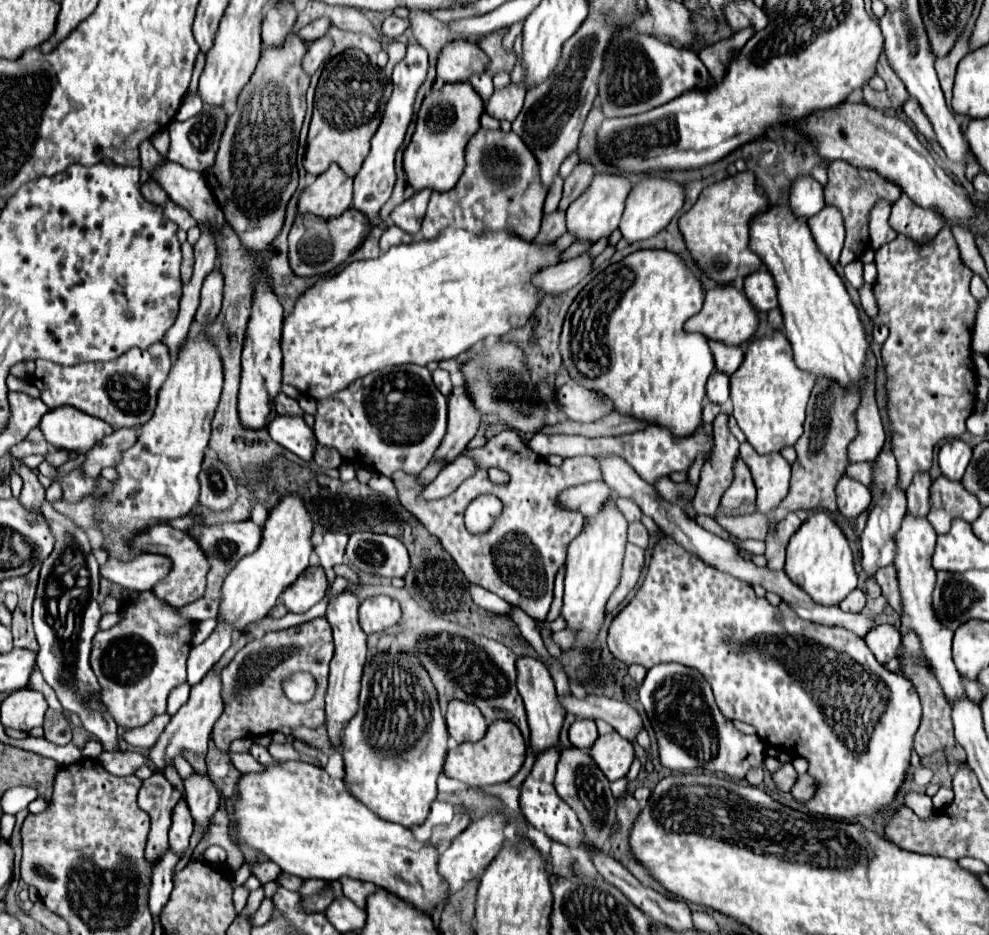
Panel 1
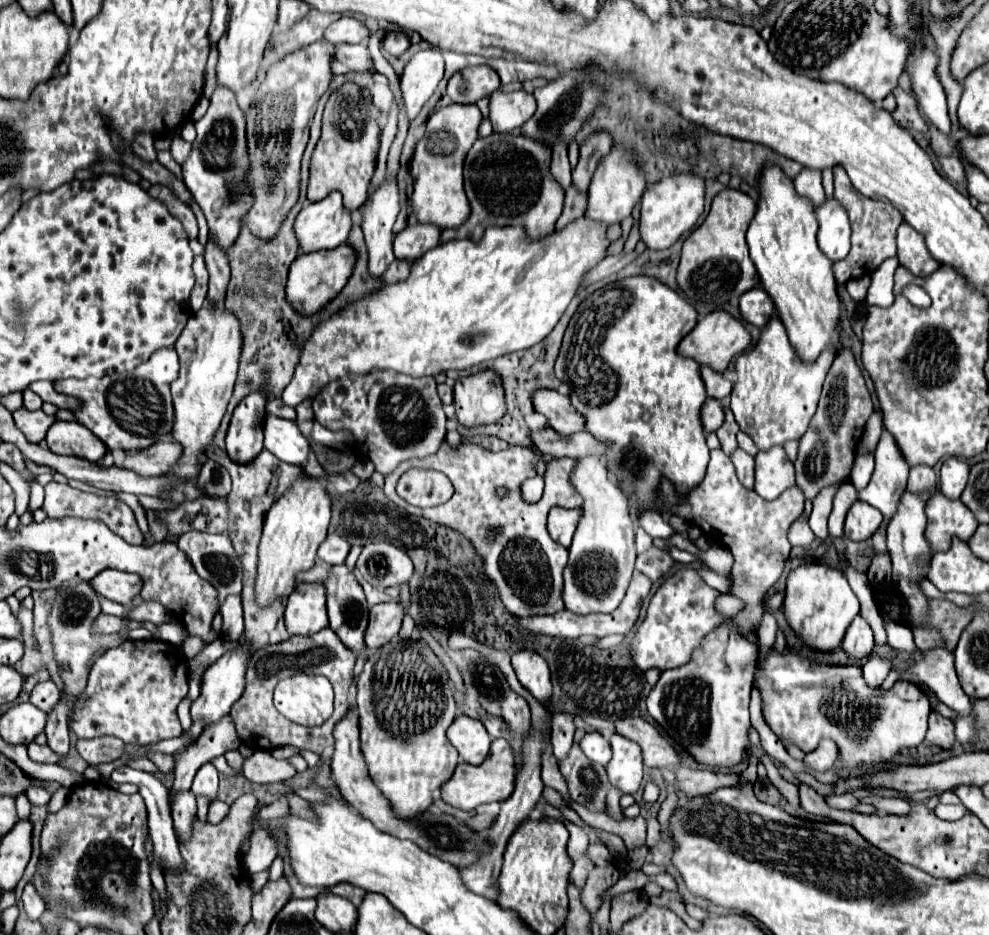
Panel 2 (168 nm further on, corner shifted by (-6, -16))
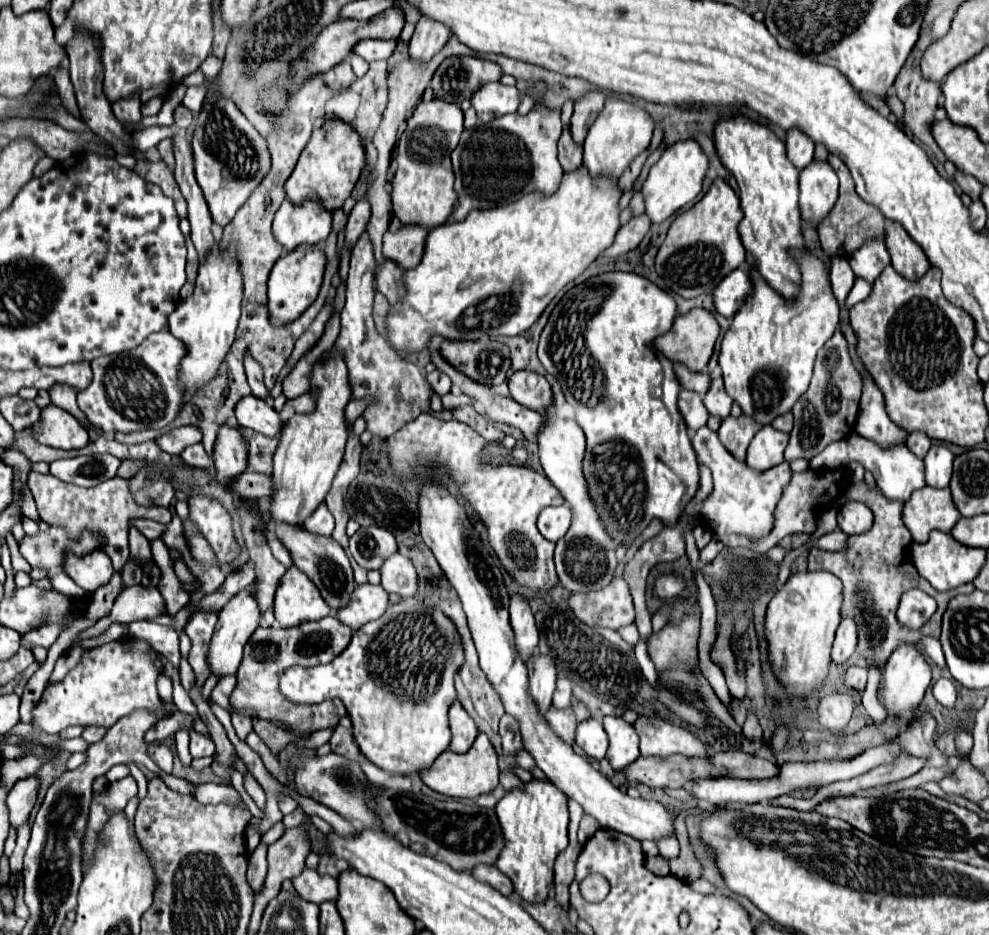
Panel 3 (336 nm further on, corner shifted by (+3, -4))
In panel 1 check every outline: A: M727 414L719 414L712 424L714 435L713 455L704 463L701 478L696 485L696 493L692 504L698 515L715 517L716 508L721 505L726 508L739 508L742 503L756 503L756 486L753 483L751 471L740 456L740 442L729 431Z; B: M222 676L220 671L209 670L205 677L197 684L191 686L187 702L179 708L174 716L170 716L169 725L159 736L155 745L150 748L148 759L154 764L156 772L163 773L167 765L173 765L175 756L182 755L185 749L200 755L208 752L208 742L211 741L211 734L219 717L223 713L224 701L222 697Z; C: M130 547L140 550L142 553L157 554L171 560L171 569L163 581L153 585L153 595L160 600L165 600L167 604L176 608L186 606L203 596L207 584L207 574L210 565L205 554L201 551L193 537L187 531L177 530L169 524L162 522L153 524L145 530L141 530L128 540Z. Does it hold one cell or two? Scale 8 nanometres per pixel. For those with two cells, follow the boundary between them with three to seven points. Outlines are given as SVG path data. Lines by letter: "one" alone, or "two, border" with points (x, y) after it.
A: two, border (739, 456), (732, 464), (732, 481), (720, 497), (719, 504)
B: one
C: one

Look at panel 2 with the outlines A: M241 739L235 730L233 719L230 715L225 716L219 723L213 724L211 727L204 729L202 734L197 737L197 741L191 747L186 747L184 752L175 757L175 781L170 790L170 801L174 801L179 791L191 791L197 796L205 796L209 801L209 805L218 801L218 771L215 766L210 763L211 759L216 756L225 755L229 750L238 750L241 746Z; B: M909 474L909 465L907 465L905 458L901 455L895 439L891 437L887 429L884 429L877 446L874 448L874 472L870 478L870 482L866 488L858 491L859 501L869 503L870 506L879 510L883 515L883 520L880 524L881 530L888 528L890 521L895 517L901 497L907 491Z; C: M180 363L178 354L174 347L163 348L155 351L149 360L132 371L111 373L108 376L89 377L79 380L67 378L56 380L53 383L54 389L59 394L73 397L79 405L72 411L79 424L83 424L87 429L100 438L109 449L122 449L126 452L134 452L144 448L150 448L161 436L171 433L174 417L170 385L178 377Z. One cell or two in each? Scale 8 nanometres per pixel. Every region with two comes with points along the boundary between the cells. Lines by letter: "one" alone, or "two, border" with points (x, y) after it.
A: two, border (209, 763), (206, 762), (196, 772), (192, 779), (190, 790)
B: one
C: one

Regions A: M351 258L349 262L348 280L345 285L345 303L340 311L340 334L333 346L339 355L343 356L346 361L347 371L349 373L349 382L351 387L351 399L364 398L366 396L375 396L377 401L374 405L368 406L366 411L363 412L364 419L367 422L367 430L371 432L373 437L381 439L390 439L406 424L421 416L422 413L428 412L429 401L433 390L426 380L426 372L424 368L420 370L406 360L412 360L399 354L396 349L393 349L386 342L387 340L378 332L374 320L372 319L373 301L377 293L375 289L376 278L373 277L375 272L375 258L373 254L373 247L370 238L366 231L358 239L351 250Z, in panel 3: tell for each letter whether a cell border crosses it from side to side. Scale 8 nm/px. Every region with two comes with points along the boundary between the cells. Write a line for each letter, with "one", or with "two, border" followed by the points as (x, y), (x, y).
A: one

